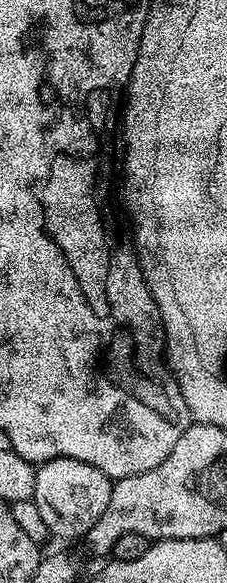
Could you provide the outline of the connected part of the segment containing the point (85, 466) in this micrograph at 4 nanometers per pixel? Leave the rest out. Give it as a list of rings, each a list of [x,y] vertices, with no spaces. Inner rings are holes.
[[[55,457],[42,462],[35,471],[35,496],[37,511],[45,519],[48,534],[59,537],[82,538],[101,519],[111,494],[112,478],[106,477],[97,467],[77,459]]]

